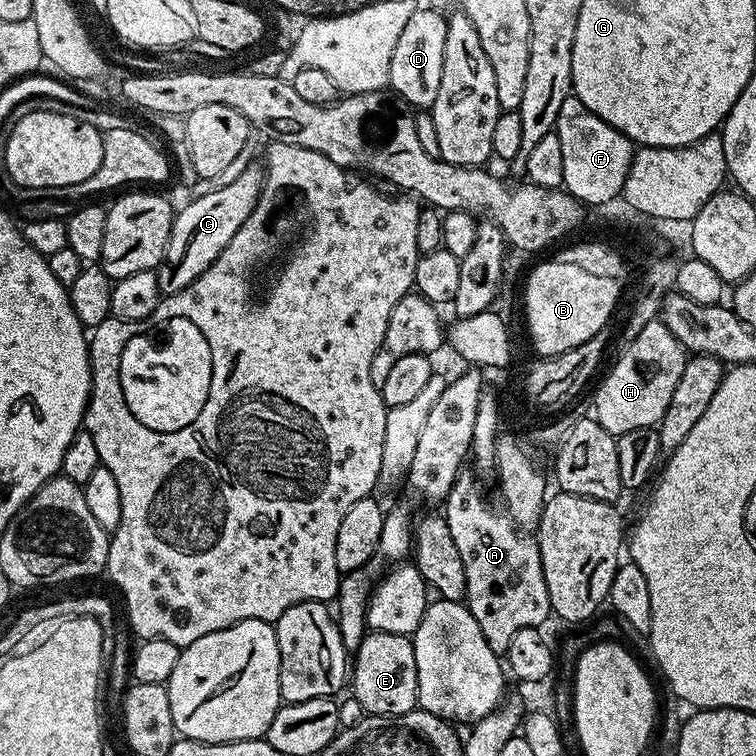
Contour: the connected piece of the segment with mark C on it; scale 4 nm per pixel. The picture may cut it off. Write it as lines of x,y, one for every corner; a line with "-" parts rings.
259,163
244,168
229,184
204,192
197,200
192,200
184,209
175,213
168,245
164,251
165,260
161,262
156,277
164,296
173,296
178,290
190,286
226,250
230,238
238,234
242,222
250,218
254,206
264,189
265,169

